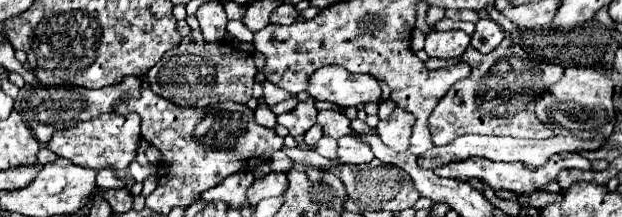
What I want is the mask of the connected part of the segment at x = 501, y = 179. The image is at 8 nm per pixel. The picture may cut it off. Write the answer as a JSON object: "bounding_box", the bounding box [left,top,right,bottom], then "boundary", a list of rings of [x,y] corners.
{"bounding_box":[433,152,591,192],"boundary":[[[561,152],[561,154],[555,154],[549,158],[549,162],[545,166],[541,166],[539,170],[535,172],[529,172],[523,168],[521,162],[511,162],[511,164],[505,164],[505,162],[491,162],[491,160],[463,160],[463,162],[451,162],[451,164],[445,164],[441,168],[435,168],[433,172],[439,177],[443,178],[463,178],[463,180],[469,180],[469,178],[479,178],[479,180],[485,180],[489,182],[493,188],[505,188],[505,190],[513,190],[513,192],[533,192],[537,190],[539,186],[543,184],[549,184],[549,182],[555,182],[555,176],[559,174],[559,170],[563,168],[583,168],[583,170],[589,170],[591,168],[591,162],[587,158],[583,158],[581,154],[573,154],[573,152]]]}

